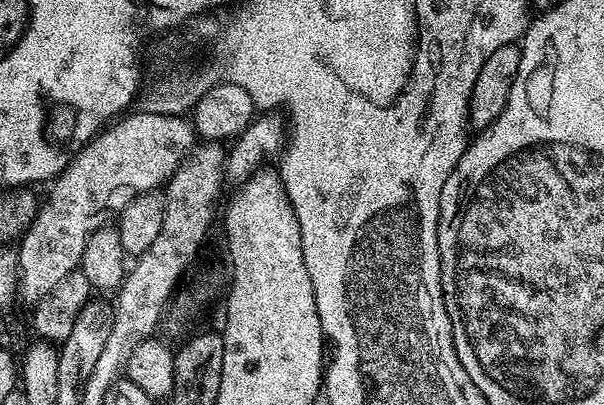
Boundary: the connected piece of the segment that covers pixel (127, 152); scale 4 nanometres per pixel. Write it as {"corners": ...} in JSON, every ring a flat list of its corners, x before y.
{"corners":[[161,110,155,112,134,112,115,119,109,126,88,141,79,150,70,164,49,185,50,193,41,201,32,226,17,241,18,275,20,277,21,299,36,302,48,294,68,274,79,271,80,261,84,254,86,239,97,228,103,227,106,212,121,213,122,207,141,192,152,192,161,189,169,181,176,169,182,165,186,155,196,143,193,124,182,114,167,114]]}

